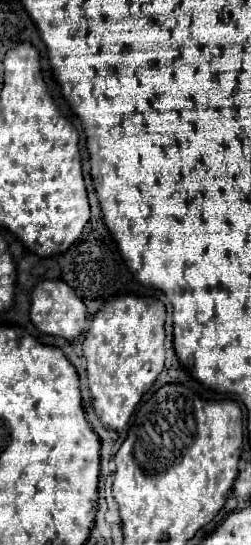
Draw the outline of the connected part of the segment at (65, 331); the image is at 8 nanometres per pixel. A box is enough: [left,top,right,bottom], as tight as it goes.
[30,280,86,340]

